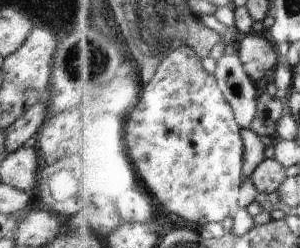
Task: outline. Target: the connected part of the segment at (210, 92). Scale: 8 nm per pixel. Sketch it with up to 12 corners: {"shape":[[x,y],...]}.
{"shape":[[177,49],[125,135],[165,209],[239,211],[244,131],[195,49]]}

